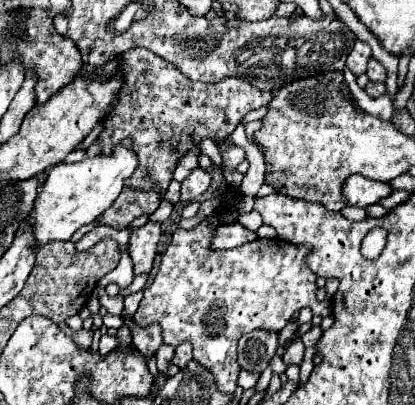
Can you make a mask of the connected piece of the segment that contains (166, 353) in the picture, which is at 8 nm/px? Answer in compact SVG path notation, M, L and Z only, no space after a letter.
M162 344L158 351L156 352L156 360L158 360L158 370L160 372L166 372L166 366L168 366L168 362L173 359L175 348Z

